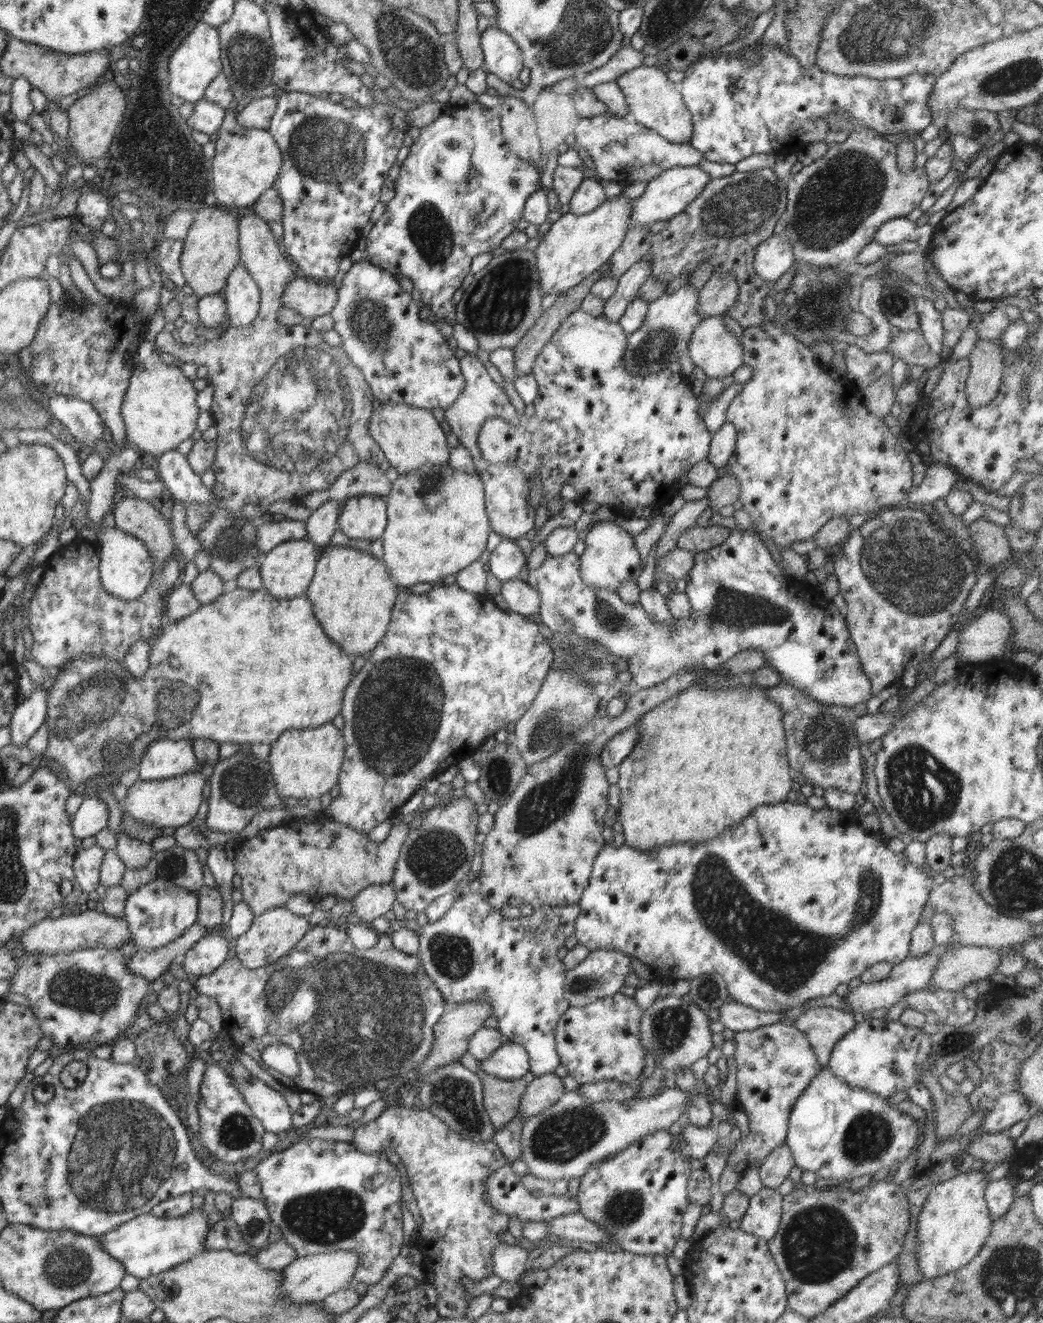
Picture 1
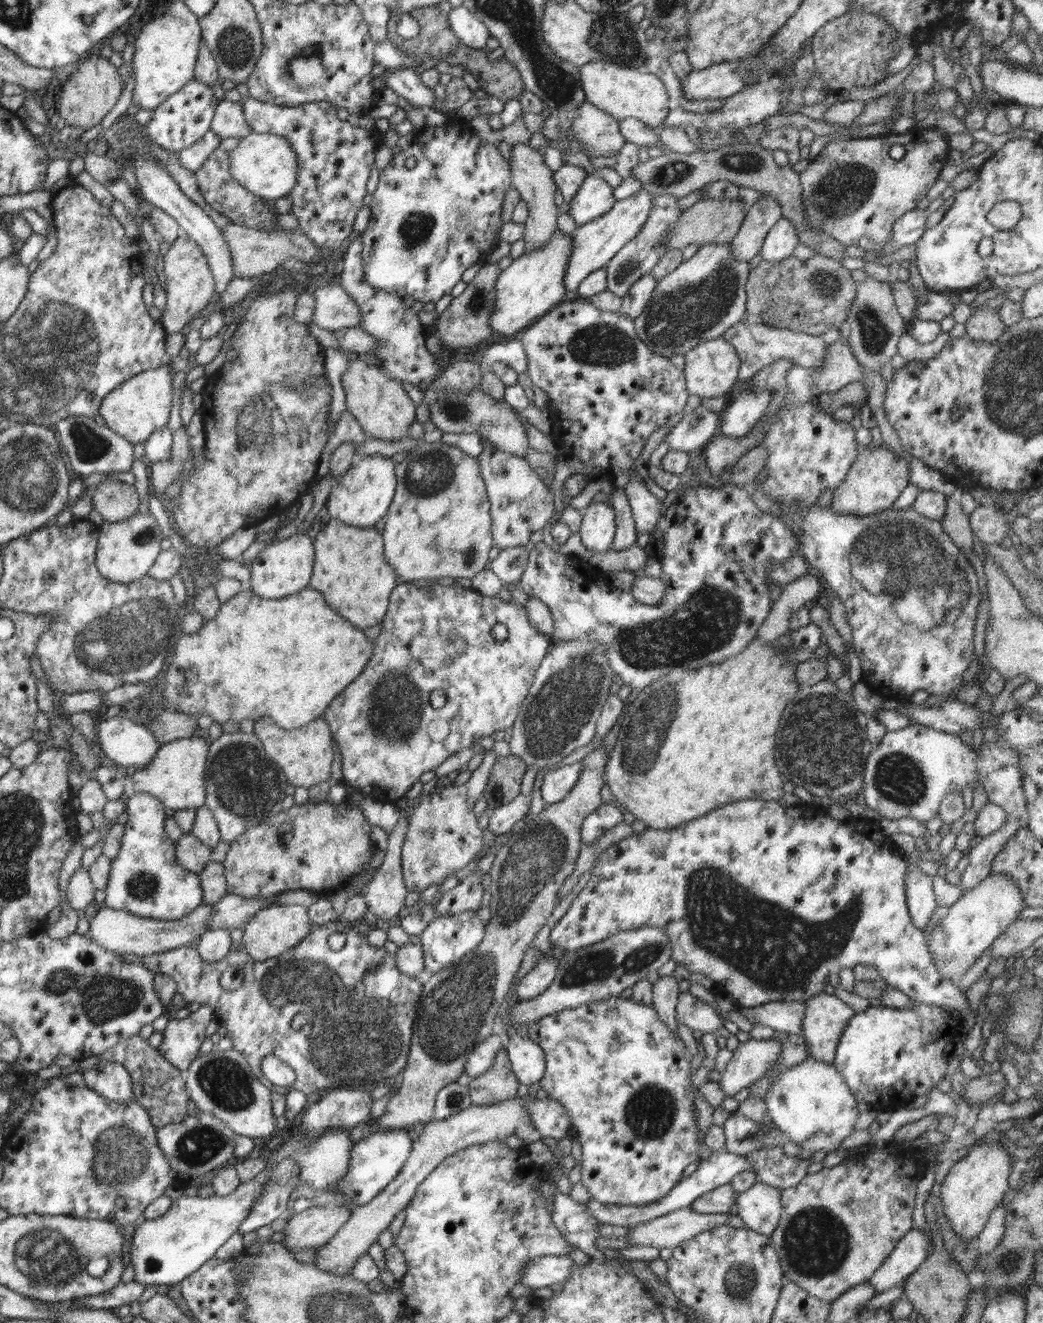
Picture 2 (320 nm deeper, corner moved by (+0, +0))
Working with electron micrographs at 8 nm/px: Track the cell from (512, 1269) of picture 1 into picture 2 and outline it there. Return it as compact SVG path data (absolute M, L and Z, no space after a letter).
M537 1256L532 1259L520 1273L520 1283L528 1286L530 1290L546 1288L552 1284L563 1284L568 1278L569 1269L574 1266L569 1256Z

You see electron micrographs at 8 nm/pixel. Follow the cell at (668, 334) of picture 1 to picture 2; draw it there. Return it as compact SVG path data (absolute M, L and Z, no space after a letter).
M708 243L702 245L689 260L682 261L670 274L656 283L649 303L640 316L633 320L638 338L652 352L670 358L674 354L683 354L706 340L720 338L734 324L746 317L747 294L745 286L749 277L749 263L737 261L730 244Z

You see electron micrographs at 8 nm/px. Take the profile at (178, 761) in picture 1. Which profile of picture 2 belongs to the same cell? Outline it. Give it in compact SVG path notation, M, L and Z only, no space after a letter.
M122 716L103 720L95 726L95 729L97 730L97 744L99 744L98 751L102 750L110 760L114 760L115 764L121 767L134 766L138 769L147 765L162 745L156 742L153 732L144 724Z

